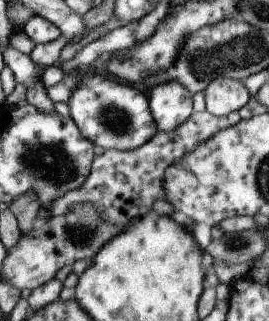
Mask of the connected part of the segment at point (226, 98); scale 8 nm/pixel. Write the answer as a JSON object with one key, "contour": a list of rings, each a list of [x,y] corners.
{"contour":[[[227,77],[214,78],[204,88],[205,111],[216,117],[237,111],[247,104],[249,97],[247,91],[240,80]]]}

